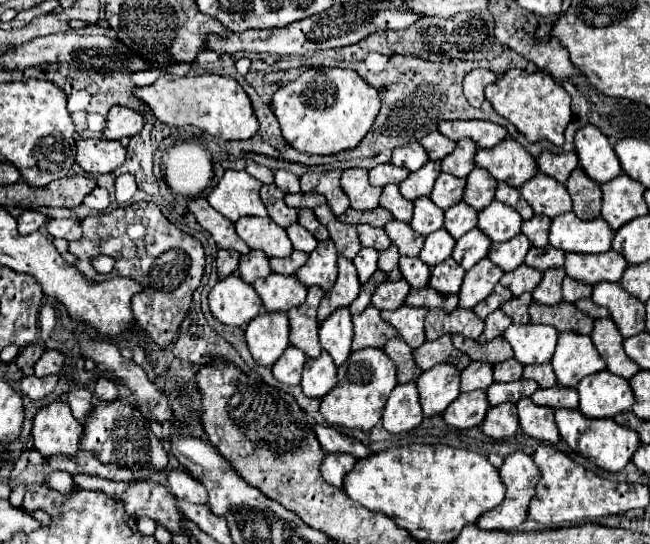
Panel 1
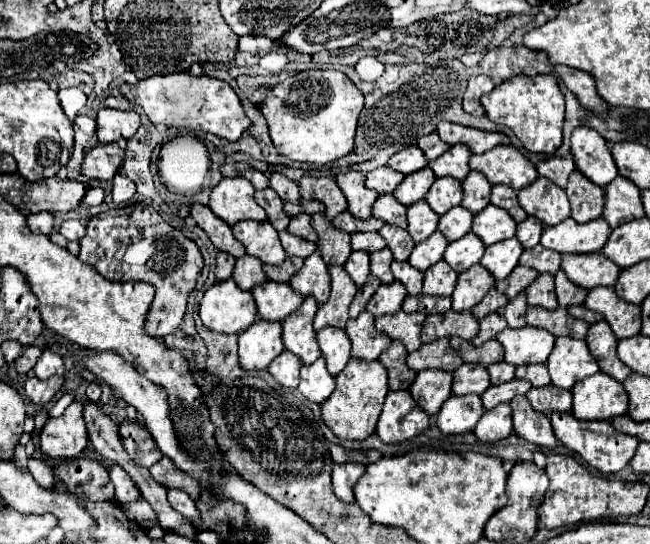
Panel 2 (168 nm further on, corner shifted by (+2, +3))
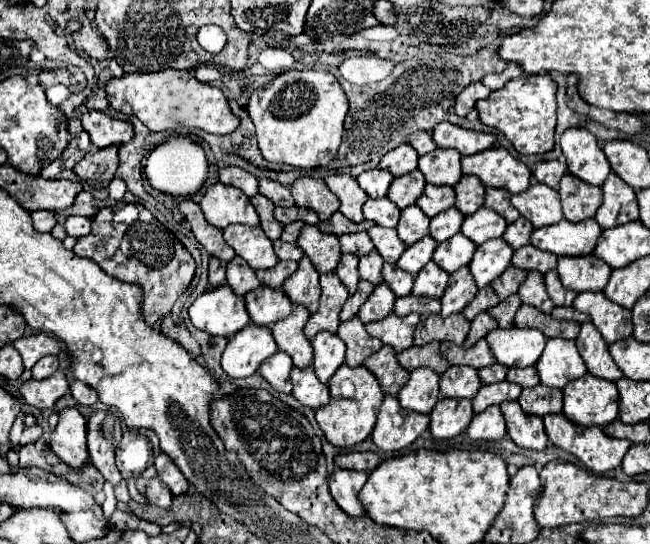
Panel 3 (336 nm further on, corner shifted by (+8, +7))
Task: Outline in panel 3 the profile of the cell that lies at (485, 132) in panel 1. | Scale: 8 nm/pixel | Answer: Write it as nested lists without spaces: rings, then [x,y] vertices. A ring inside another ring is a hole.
[[[438,123],[432,131],[432,137],[440,149],[456,149],[460,155],[474,155],[496,145],[494,133],[468,131],[450,123]]]

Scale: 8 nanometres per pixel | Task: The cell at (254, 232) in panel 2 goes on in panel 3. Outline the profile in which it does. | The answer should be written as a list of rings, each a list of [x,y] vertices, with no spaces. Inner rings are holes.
[[[228,225],[224,229],[224,239],[236,251],[236,255],[242,257],[254,271],[272,269],[278,263],[272,241],[264,235],[260,227]]]

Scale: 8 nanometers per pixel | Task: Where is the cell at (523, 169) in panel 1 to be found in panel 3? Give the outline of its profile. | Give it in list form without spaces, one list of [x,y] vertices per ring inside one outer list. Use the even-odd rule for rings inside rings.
[[[490,147],[470,157],[462,157],[462,173],[476,175],[486,187],[522,193],[532,183],[530,169],[514,159],[504,147]]]

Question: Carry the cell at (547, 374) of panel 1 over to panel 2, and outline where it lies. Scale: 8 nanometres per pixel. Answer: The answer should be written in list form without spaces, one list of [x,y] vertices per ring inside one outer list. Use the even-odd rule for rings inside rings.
[[[520,365],[516,367],[516,379],[526,379],[532,387],[544,387],[550,383],[546,365]]]

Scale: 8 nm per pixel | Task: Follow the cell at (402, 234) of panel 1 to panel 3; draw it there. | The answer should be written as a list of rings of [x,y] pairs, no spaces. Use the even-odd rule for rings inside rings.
[[[374,225],[370,231],[368,231],[372,243],[374,243],[374,249],[382,255],[382,259],[386,263],[396,263],[400,259],[400,255],[404,253],[406,245],[400,243],[400,237],[396,235],[394,229],[384,229],[380,225]]]

